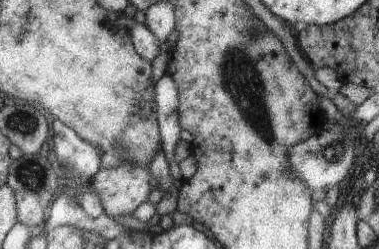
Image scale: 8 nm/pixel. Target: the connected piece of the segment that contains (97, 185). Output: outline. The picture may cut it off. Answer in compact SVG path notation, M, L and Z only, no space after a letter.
M122 164L117 168L100 168L92 177L91 190L100 198L103 213L116 219L119 215L132 216L134 210L147 201L150 195L146 168Z

